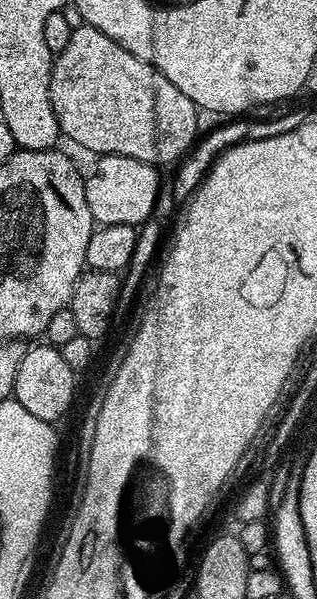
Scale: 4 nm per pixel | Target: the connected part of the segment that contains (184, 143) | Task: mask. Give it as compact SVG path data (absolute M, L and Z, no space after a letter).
M87 24L75 27L66 48L55 55L50 72L50 104L54 108L61 135L77 142L82 149L89 150L92 156L117 154L153 164L176 164L193 149L198 138L197 106L189 98L182 96L182 92L178 92L178 88L174 88L174 84L170 84L170 80L162 76L162 72L138 60L138 56L126 52L122 44L110 40L110 36Z

